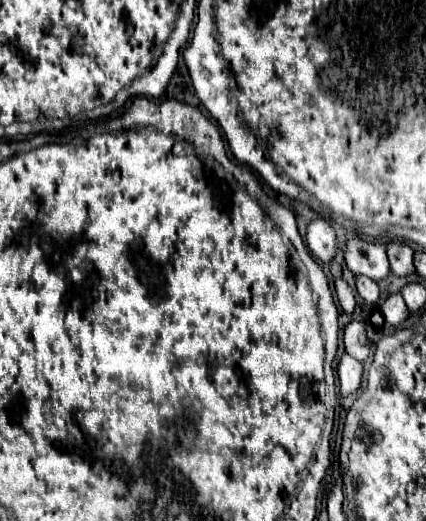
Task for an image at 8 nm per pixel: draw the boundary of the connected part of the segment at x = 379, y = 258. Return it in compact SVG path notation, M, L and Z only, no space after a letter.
M350 235L344 245L344 259L354 275L366 275L372 281L380 281L390 273L388 257L382 245Z

